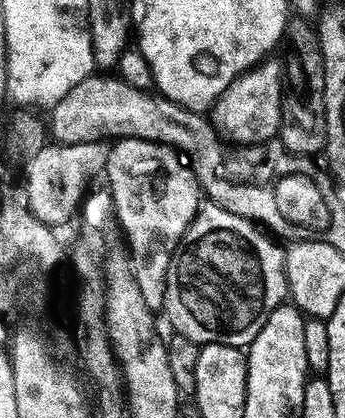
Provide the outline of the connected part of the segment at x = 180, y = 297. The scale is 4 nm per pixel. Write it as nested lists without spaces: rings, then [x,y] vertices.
[[[219,205],[201,206],[194,221],[180,238],[168,266],[162,311],[168,314],[172,322],[171,330],[201,345],[225,343],[247,348],[254,337],[258,337],[262,325],[266,325],[266,317],[270,317],[270,313],[274,313],[274,309],[289,298],[288,278],[284,272],[285,248],[279,247],[271,238],[275,239],[243,214],[227,211]]]

